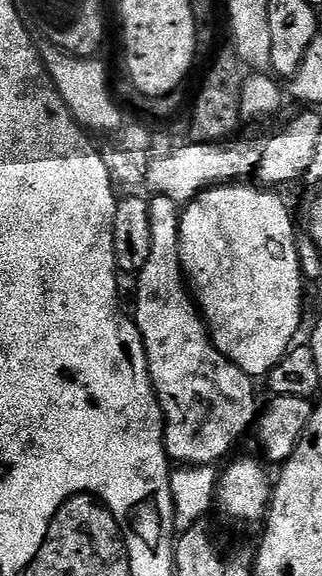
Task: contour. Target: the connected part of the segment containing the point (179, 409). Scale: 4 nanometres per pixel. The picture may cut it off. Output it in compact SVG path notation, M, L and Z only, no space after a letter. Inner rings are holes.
M158 195L152 196L150 202L149 213L151 215L151 226L153 227L153 251L149 251L149 260L147 260L145 267L139 270L137 274L139 286L135 289L135 313L133 312L133 320L135 326L139 328L143 336L145 351L147 352L147 362L149 363L149 371L151 372L151 382L155 388L155 394L159 400L159 405L163 408L163 441L167 445L168 458L170 458L172 462L178 463L180 466L215 465L242 439L243 432L245 432L250 425L252 428L252 426L256 424L257 414L261 409L261 401L259 405L258 399L255 398L256 382L253 378L245 371L241 371L241 367L237 367L228 357L221 355L221 351L217 351L217 347L211 342L210 332L201 316L200 310L193 300L192 290L185 280L183 261L179 257L179 218L181 216L181 205L174 202L173 199L169 197Z

